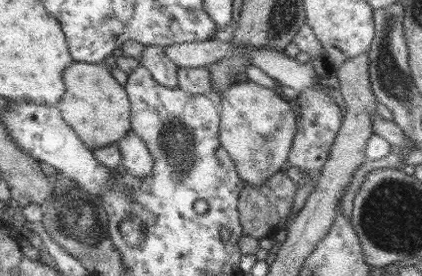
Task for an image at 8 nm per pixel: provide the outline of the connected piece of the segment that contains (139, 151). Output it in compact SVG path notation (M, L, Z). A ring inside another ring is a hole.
M128 131L116 144L121 155L121 166L131 176L142 179L151 174L154 158L140 137Z

